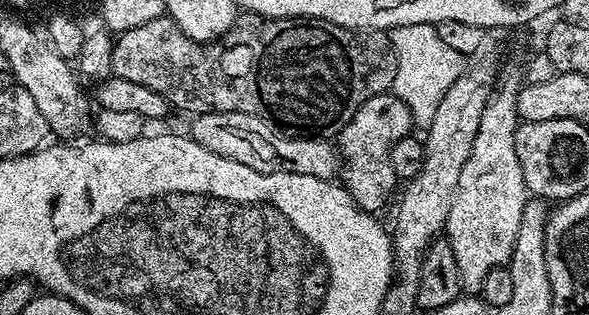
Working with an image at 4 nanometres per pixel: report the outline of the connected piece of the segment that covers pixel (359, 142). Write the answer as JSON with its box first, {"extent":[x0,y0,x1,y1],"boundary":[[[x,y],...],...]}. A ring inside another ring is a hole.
{"extent":[336,91,414,214],"boundary":[[[387,91],[365,101],[360,111],[352,115],[350,122],[338,134],[336,148],[344,166],[340,173],[341,180],[350,198],[365,213],[377,214],[377,209],[389,203],[396,178],[394,168],[390,166],[387,154],[383,151],[390,150],[400,139],[411,136],[414,128],[414,117],[408,107],[393,92]],[[378,149],[382,149],[382,153]]]}

